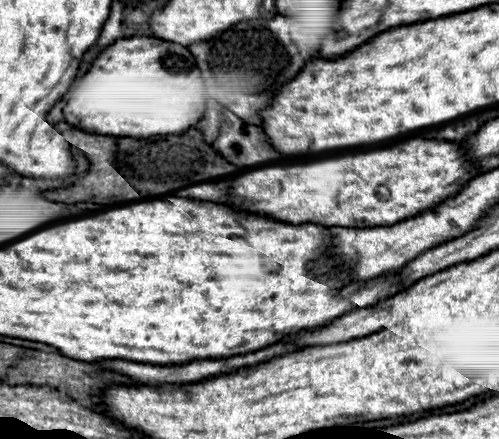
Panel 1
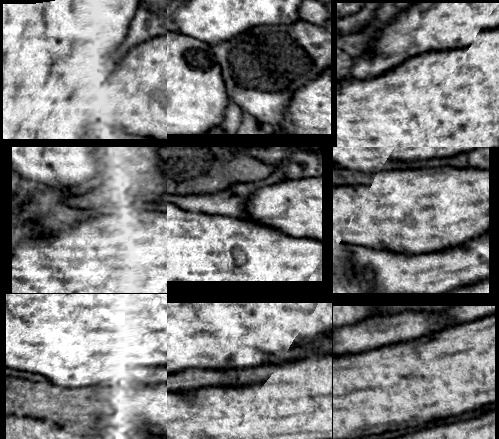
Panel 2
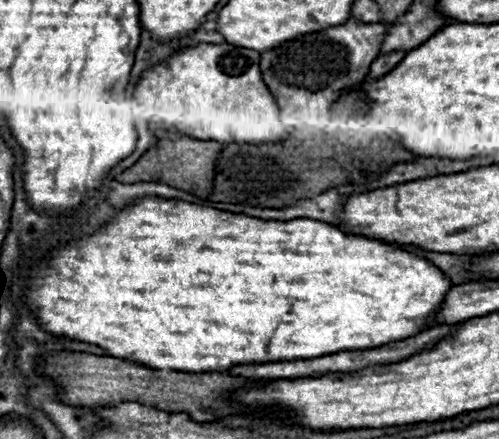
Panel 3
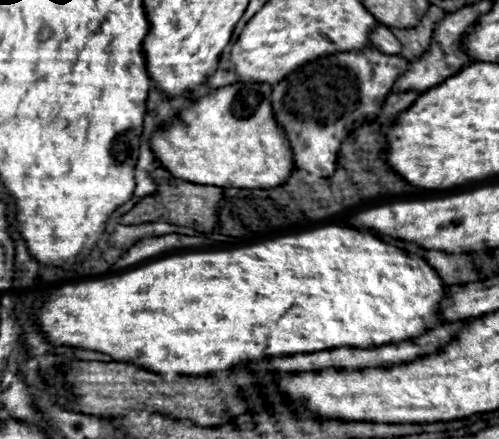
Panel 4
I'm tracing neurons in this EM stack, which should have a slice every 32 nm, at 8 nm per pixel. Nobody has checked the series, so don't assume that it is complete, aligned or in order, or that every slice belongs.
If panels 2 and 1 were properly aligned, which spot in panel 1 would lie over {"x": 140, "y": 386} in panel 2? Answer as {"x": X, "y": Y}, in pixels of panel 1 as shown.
{"x": 149, "y": 387}

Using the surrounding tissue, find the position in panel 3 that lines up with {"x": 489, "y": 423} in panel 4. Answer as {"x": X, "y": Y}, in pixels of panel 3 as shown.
{"x": 477, "y": 420}

